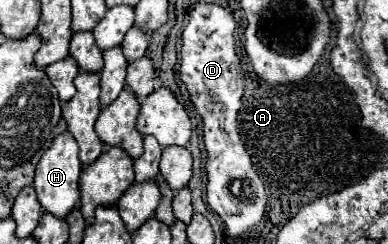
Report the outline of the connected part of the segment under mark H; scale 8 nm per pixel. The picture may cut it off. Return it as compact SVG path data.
M64 131L58 137L54 137L50 149L40 157L40 161L36 165L34 189L36 189L38 201L44 211L48 211L56 217L66 217L74 209L74 205L80 201L78 179L80 179L82 165L80 165L80 159L76 157L78 151L80 151L80 147L76 145L76 141L72 141L72 135Z

